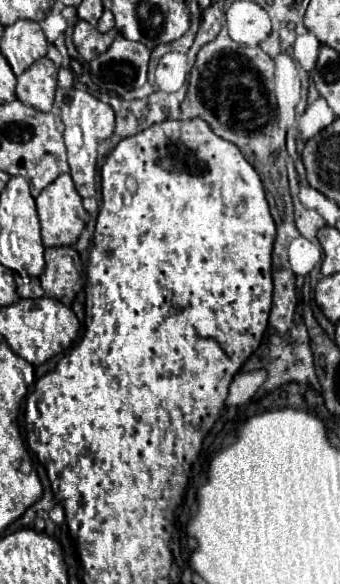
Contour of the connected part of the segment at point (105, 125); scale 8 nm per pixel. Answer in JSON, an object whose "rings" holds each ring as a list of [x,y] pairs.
{"rings":[[[57,88],[55,103],[51,112],[59,114],[59,118],[65,124],[65,146],[69,156],[69,168],[71,178],[75,182],[77,192],[87,198],[95,196],[95,176],[97,176],[97,146],[109,138],[115,130],[115,114],[109,104],[103,104],[89,92],[77,90],[77,88]]]}

